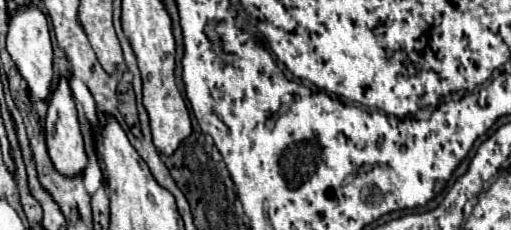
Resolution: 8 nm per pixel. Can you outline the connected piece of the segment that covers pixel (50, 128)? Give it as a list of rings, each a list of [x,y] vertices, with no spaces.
[[[59,76],[59,82],[49,98],[49,110],[47,110],[47,118],[45,118],[45,136],[47,136],[49,156],[61,174],[73,176],[73,174],[81,174],[85,170],[87,154],[83,150],[83,136],[79,130],[77,108],[73,102],[73,94],[71,94],[71,86],[69,86],[67,76]]]

